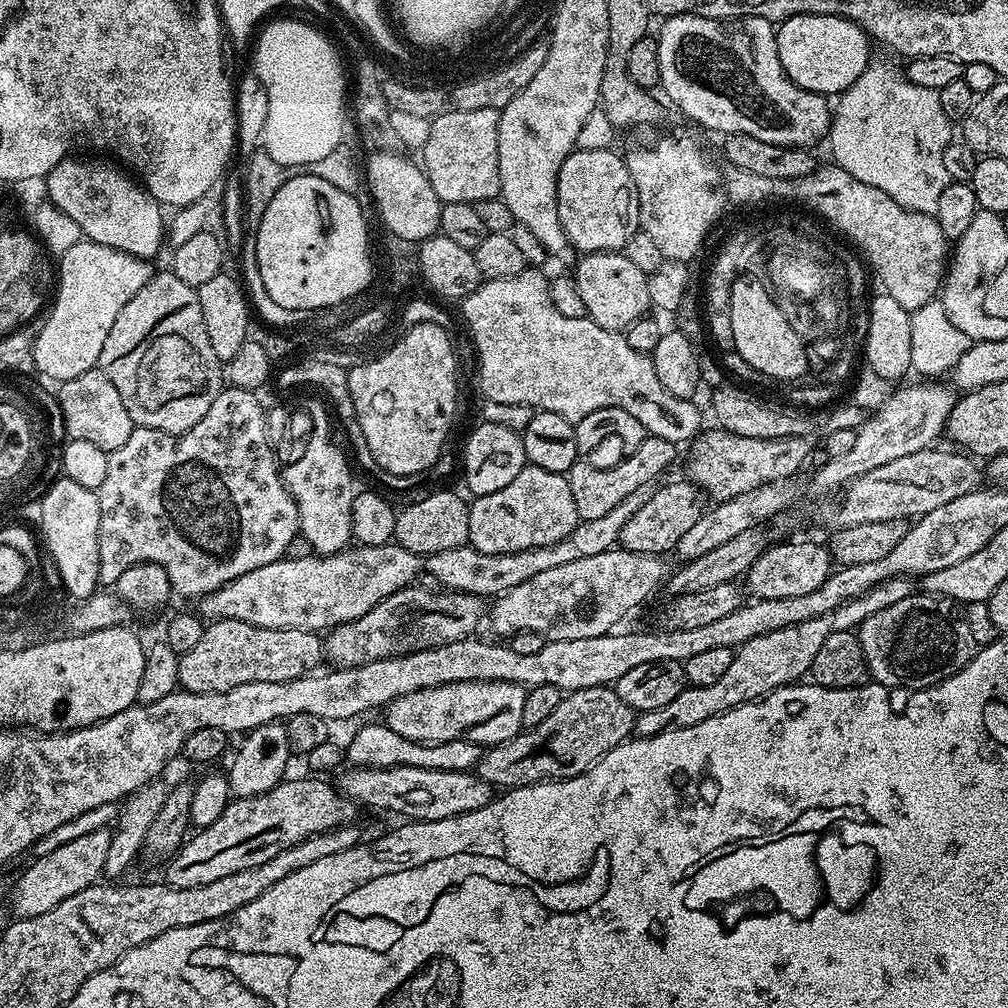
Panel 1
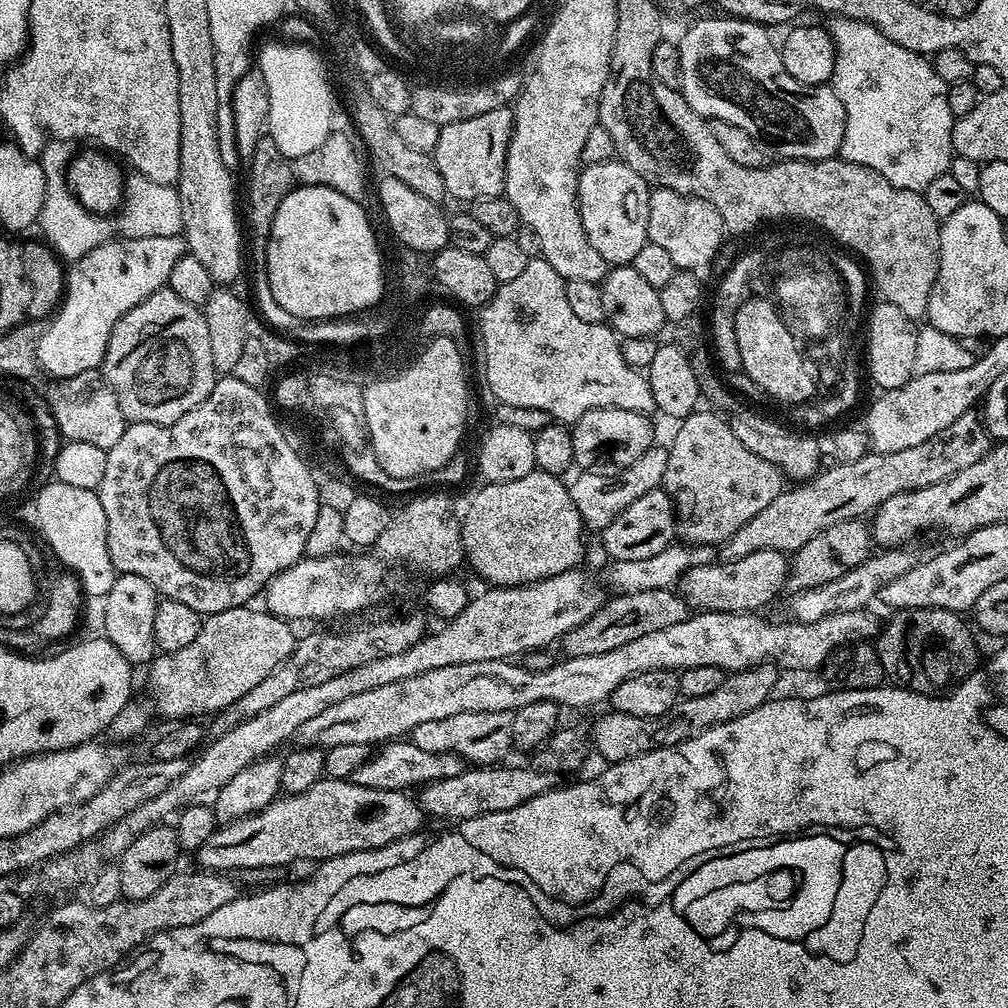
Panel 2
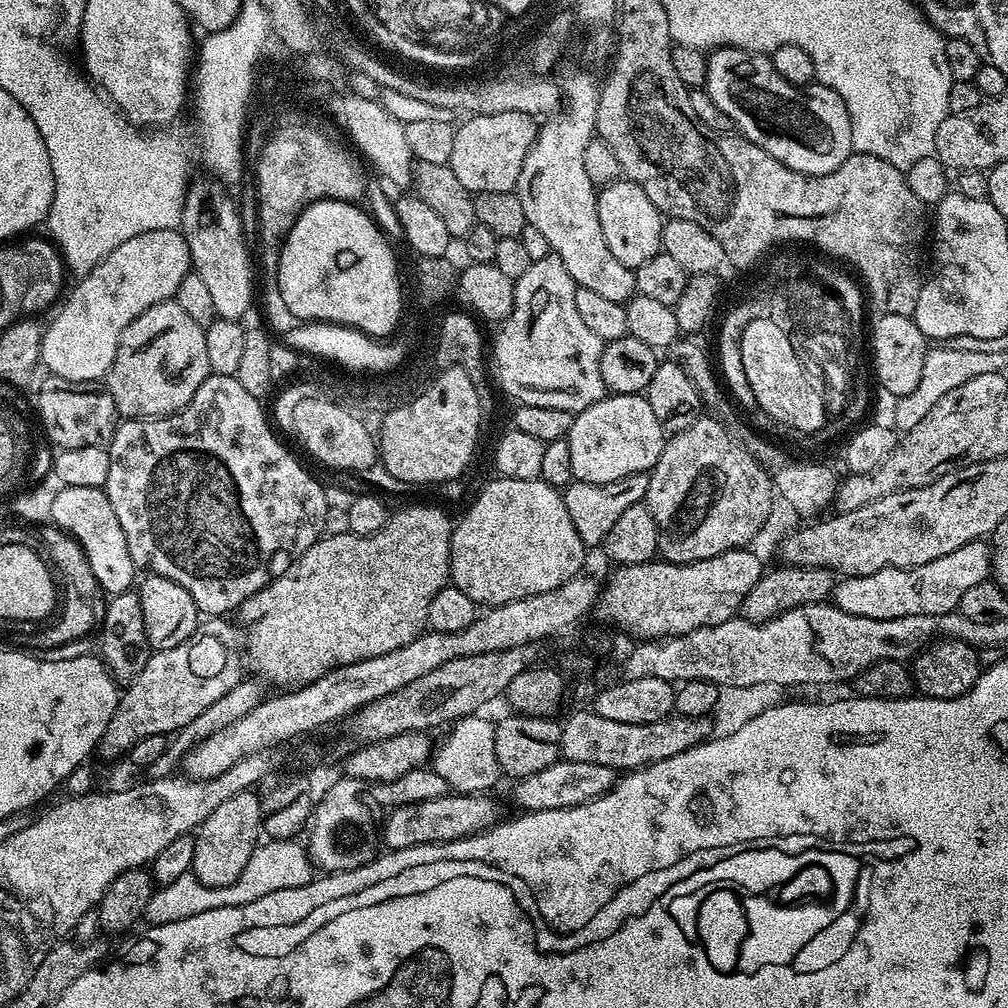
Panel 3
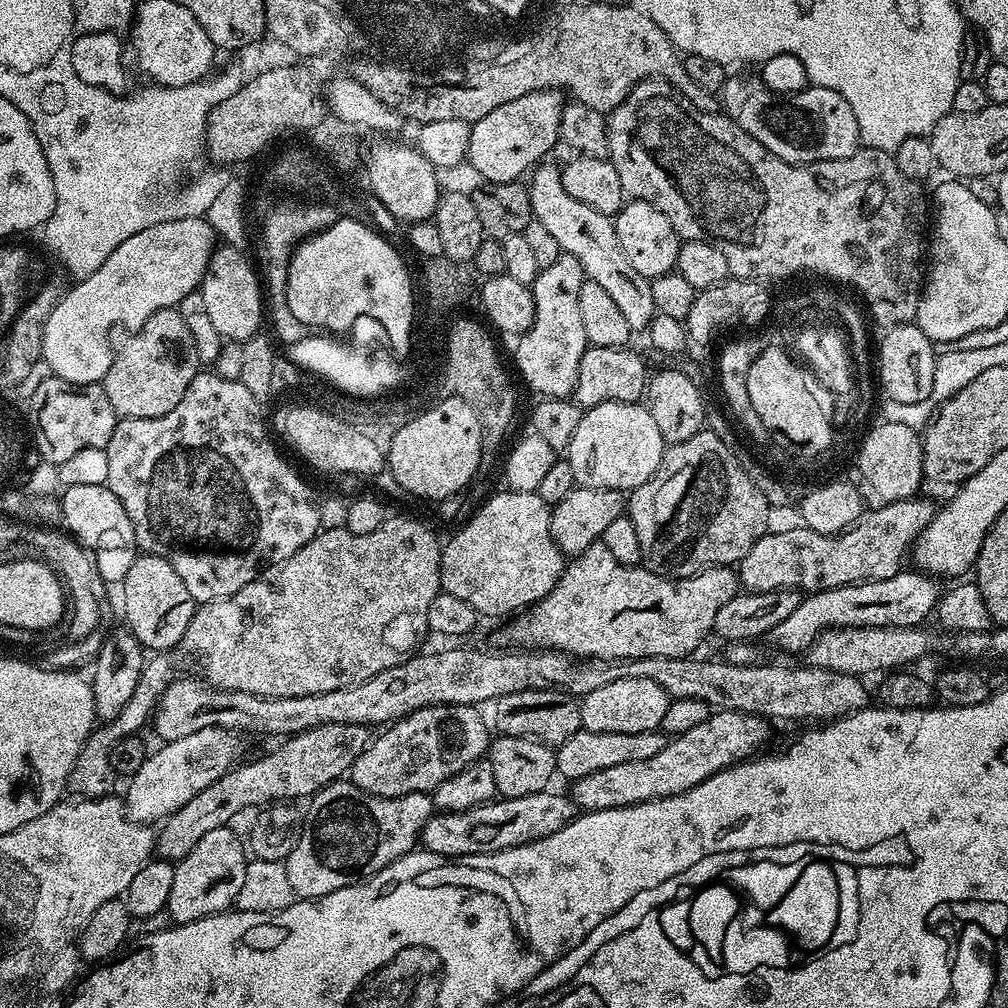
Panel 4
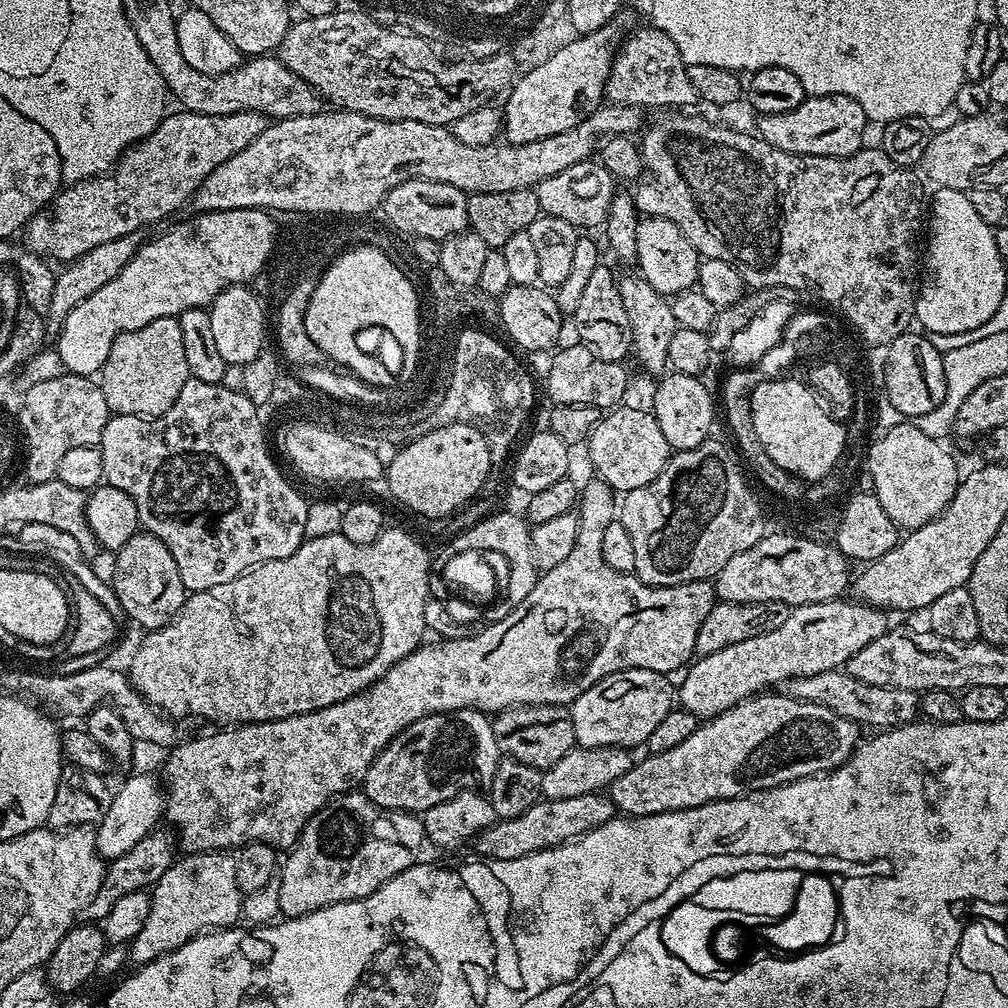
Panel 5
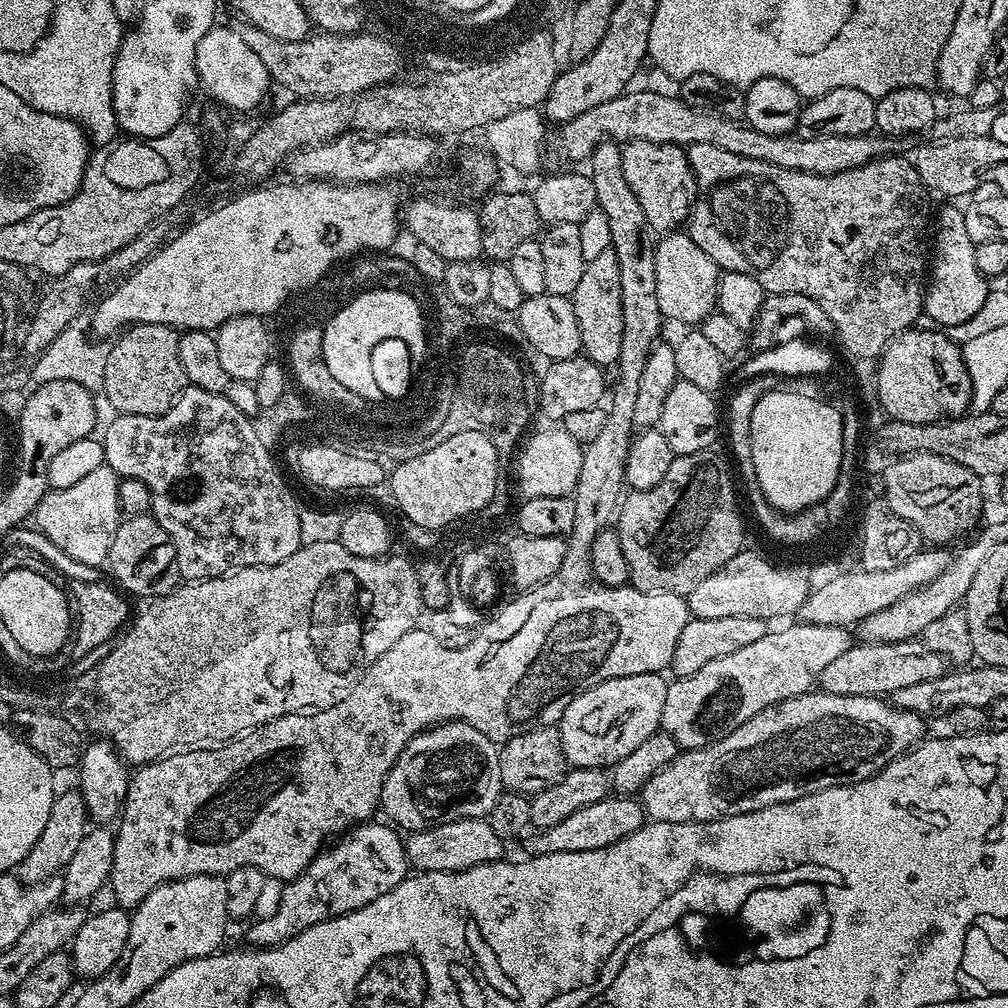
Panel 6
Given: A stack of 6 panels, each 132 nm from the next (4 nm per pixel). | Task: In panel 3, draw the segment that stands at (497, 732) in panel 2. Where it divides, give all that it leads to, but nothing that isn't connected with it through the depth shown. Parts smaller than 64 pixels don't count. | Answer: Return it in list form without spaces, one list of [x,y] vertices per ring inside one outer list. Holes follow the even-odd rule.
[[[484,714],[464,716],[443,733],[444,741],[441,744],[439,741],[435,745],[430,757],[430,767],[436,771],[438,778],[446,781],[453,793],[487,793],[499,780],[502,780],[498,754],[494,754],[495,729],[495,723],[491,719],[488,721]]]

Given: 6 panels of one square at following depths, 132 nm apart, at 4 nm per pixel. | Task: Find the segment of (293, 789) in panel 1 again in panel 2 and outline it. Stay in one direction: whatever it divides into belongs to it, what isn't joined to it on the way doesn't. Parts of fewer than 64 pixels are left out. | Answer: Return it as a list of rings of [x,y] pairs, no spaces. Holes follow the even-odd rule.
[[[322,778],[314,786],[310,786],[301,792],[293,792],[291,794],[281,795],[273,800],[270,806],[266,806],[261,812],[255,812],[252,816],[243,816],[237,820],[230,821],[229,824],[220,824],[214,834],[210,834],[210,838],[206,838],[206,842],[202,842],[202,846],[196,849],[194,859],[197,860],[201,869],[209,872],[217,872],[219,874],[235,873],[235,868],[280,868],[283,864],[288,864],[291,860],[320,860],[316,862],[327,862],[341,856],[342,854],[350,854],[351,852],[365,852],[371,848],[381,848],[387,844],[393,844],[395,840],[401,840],[407,836],[415,836],[421,831],[420,828],[426,823],[424,812],[420,809],[419,799],[412,800],[407,791],[404,790],[386,790],[385,788],[371,788],[370,786],[358,786],[353,784],[351,779],[347,780],[329,780]]]

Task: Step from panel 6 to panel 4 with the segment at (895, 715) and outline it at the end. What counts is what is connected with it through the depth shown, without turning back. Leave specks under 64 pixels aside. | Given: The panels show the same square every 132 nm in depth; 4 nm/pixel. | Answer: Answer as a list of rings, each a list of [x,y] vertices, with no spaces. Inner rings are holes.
[[[713,711],[694,730],[669,739],[658,754],[642,762],[622,762],[606,770],[594,770],[586,778],[571,781],[570,795],[581,813],[610,810],[622,806],[634,806],[647,800],[661,800],[664,796],[677,796],[694,786],[703,784],[706,778],[730,768],[741,760],[751,760],[768,740],[769,721],[763,716],[751,716],[749,712]]]

